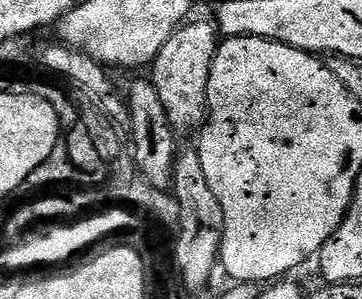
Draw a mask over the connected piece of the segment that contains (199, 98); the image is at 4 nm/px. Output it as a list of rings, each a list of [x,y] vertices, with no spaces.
[[[185,21],[183,26],[173,32],[150,67],[154,88],[158,88],[158,96],[162,96],[162,108],[166,108],[166,116],[172,129],[177,132],[199,131],[208,117],[210,68],[218,45],[218,27],[215,21],[192,21]]]

